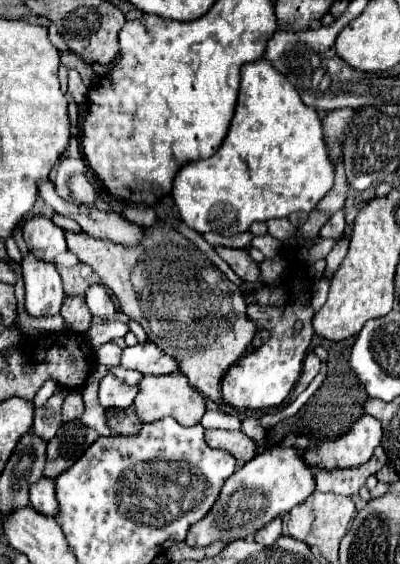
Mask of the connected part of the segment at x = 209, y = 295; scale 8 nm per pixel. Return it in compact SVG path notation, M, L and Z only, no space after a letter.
M154 224L144 228L142 244L122 246L110 240L96 240L88 234L74 234L66 230L68 250L78 256L80 262L92 266L92 270L100 276L102 284L106 284L120 302L120 308L126 316L138 320L148 334L148 340L156 342L166 354L174 356L180 362L180 370L186 374L192 388L196 388L202 396L212 402L220 402L220 382L226 370L242 358L256 334L254 322L246 318L246 304L242 300L242 292L236 284L232 284L220 268L212 264L212 260L200 252L190 240L186 240L178 230L168 224Z

